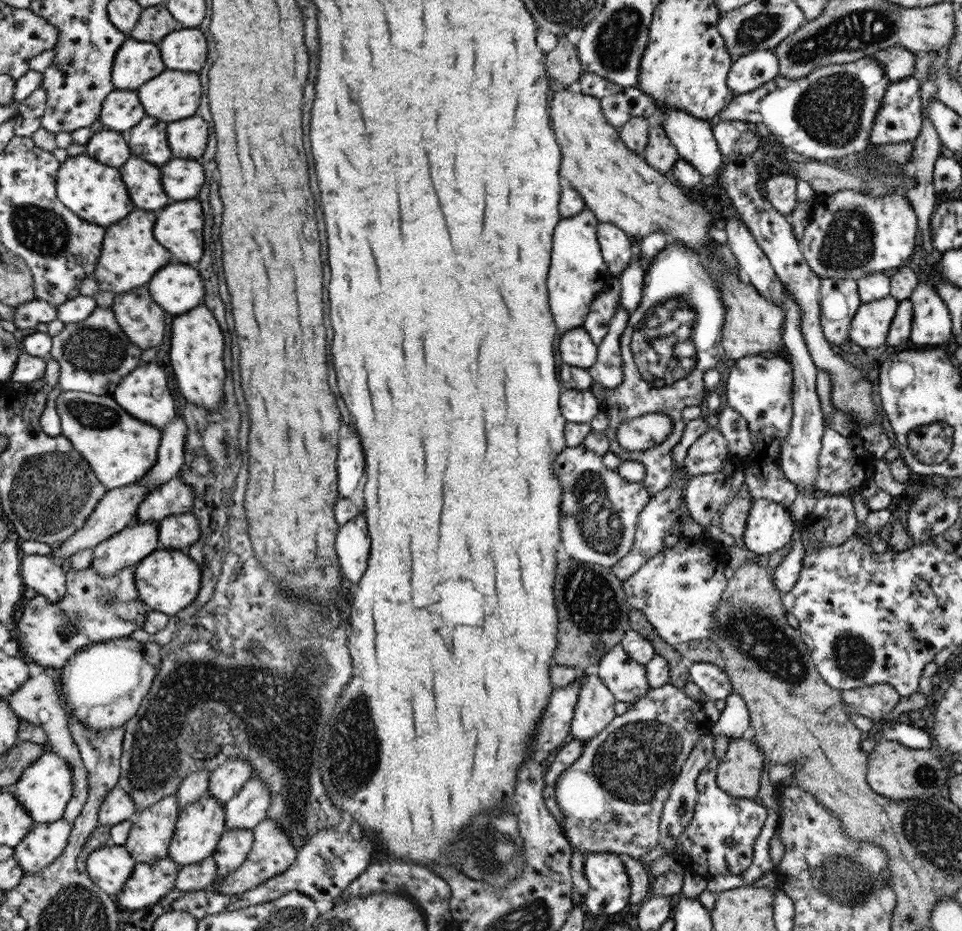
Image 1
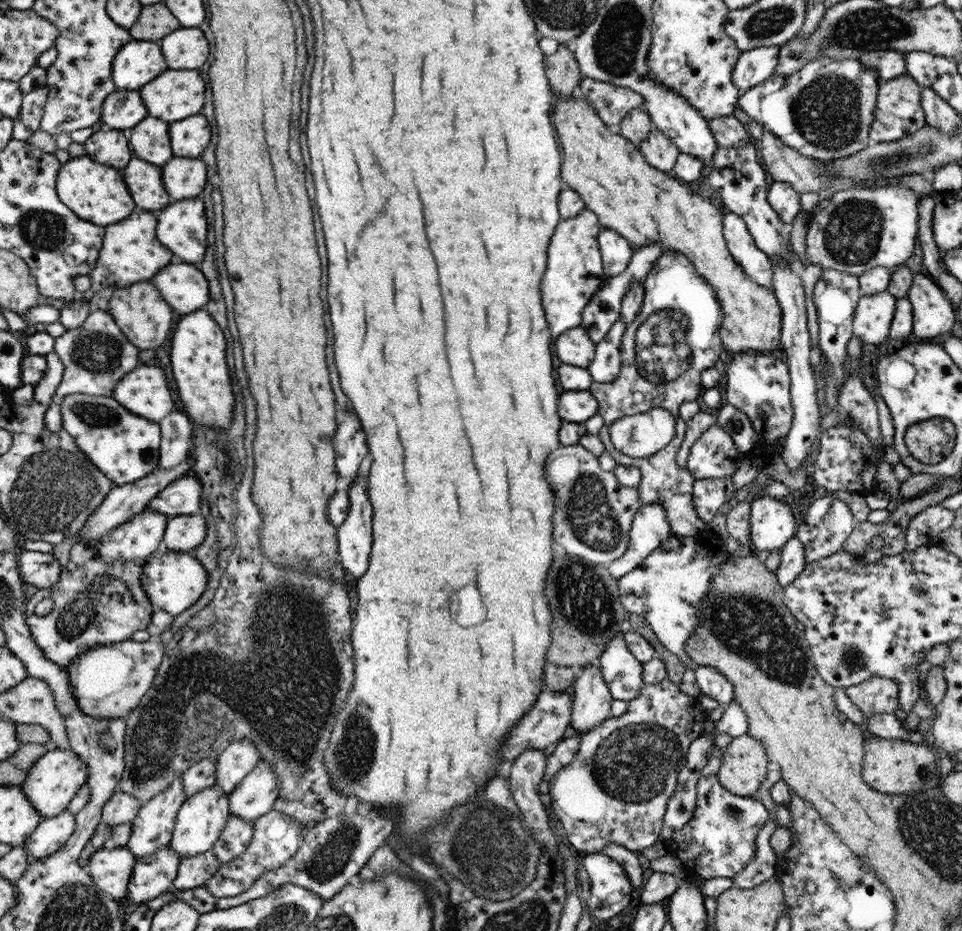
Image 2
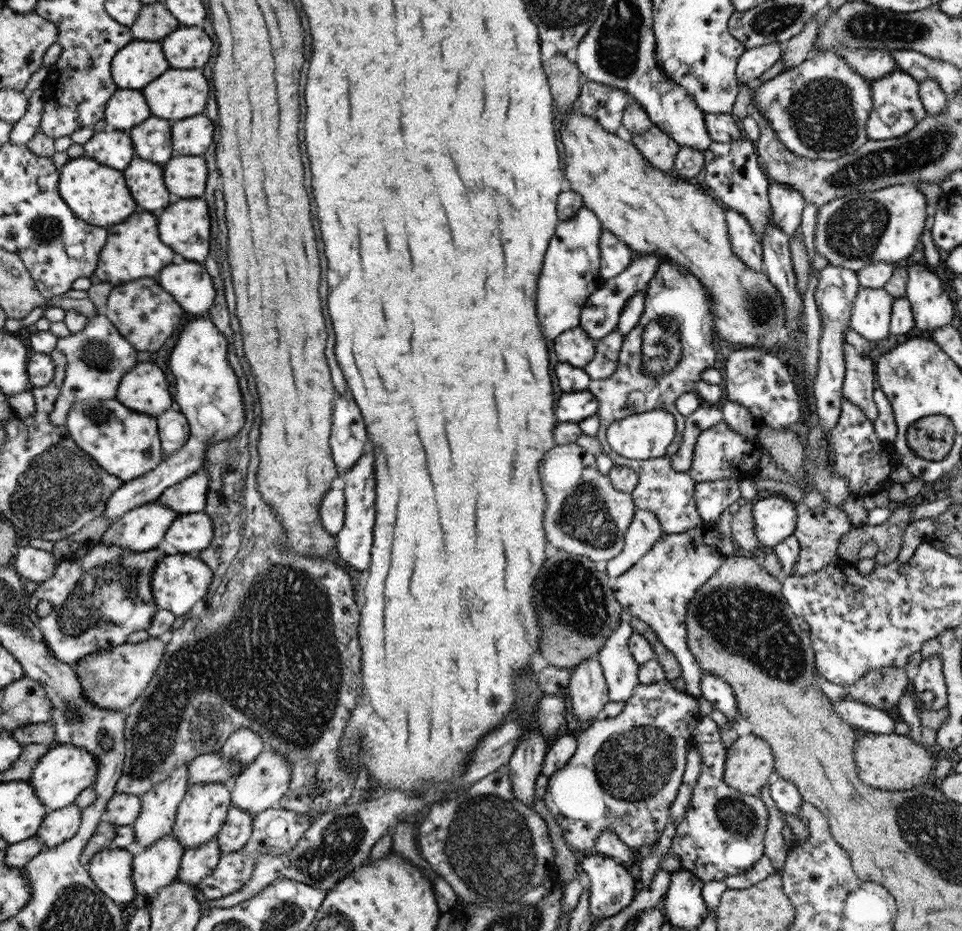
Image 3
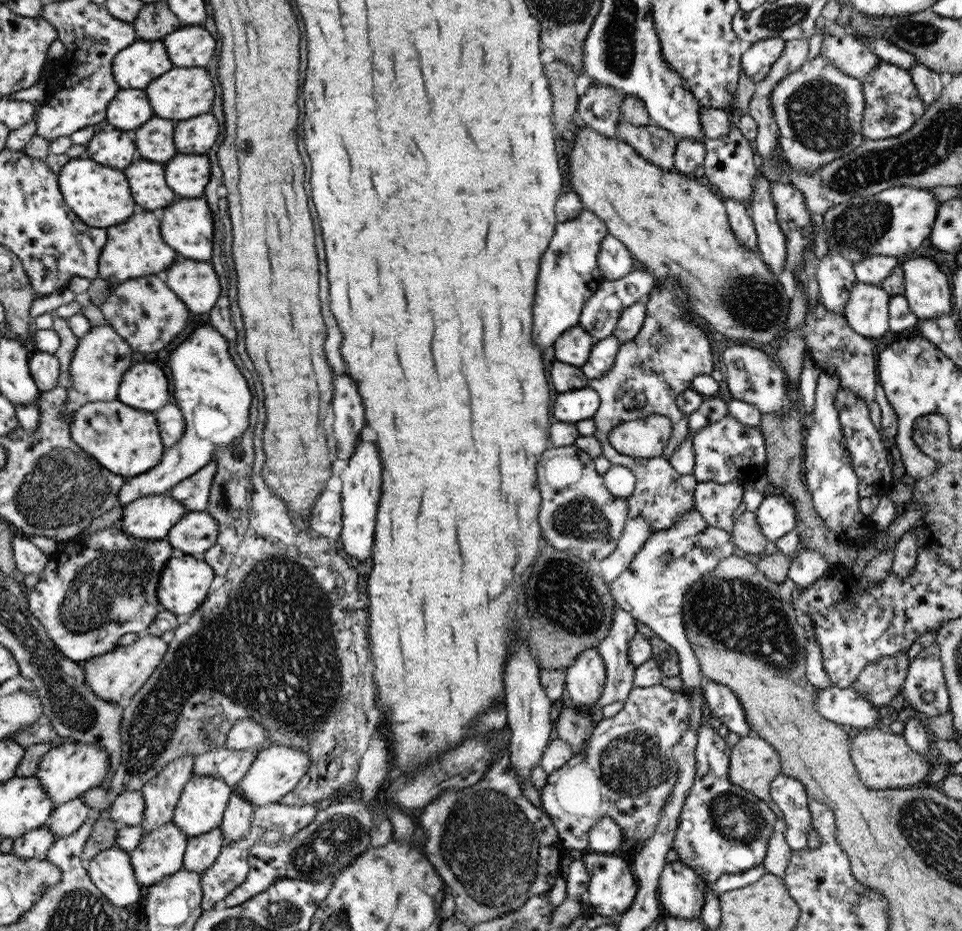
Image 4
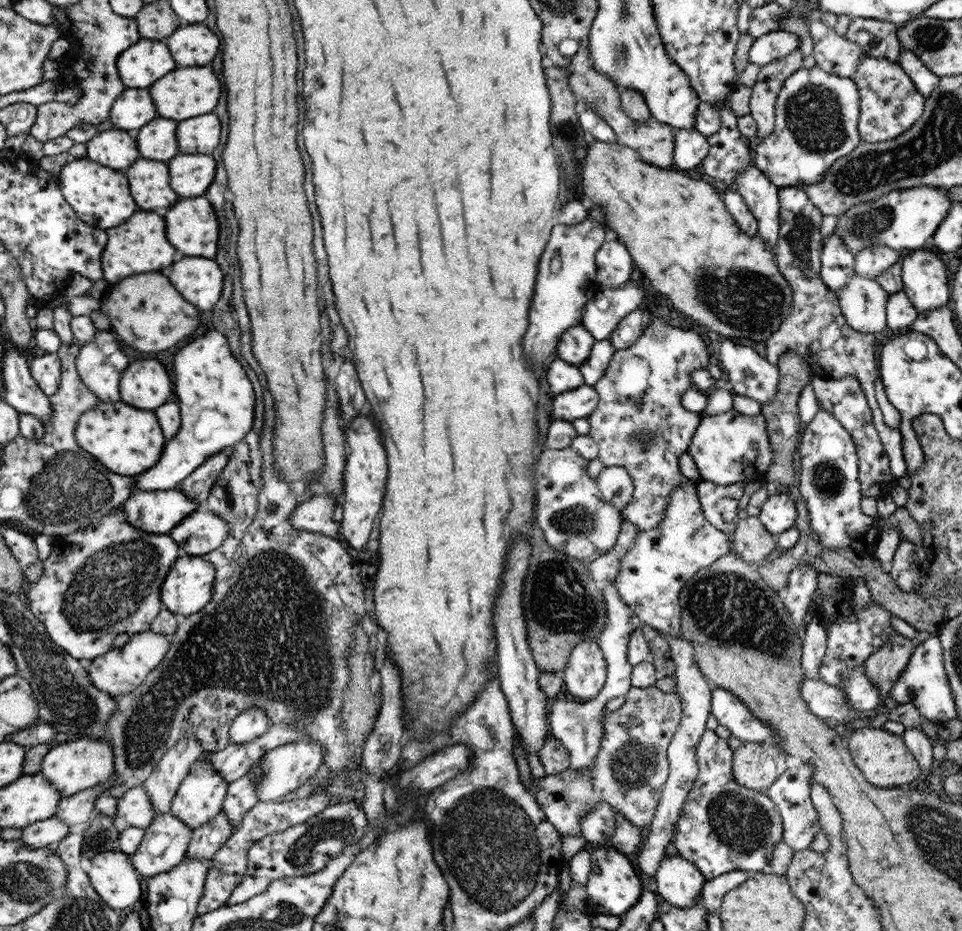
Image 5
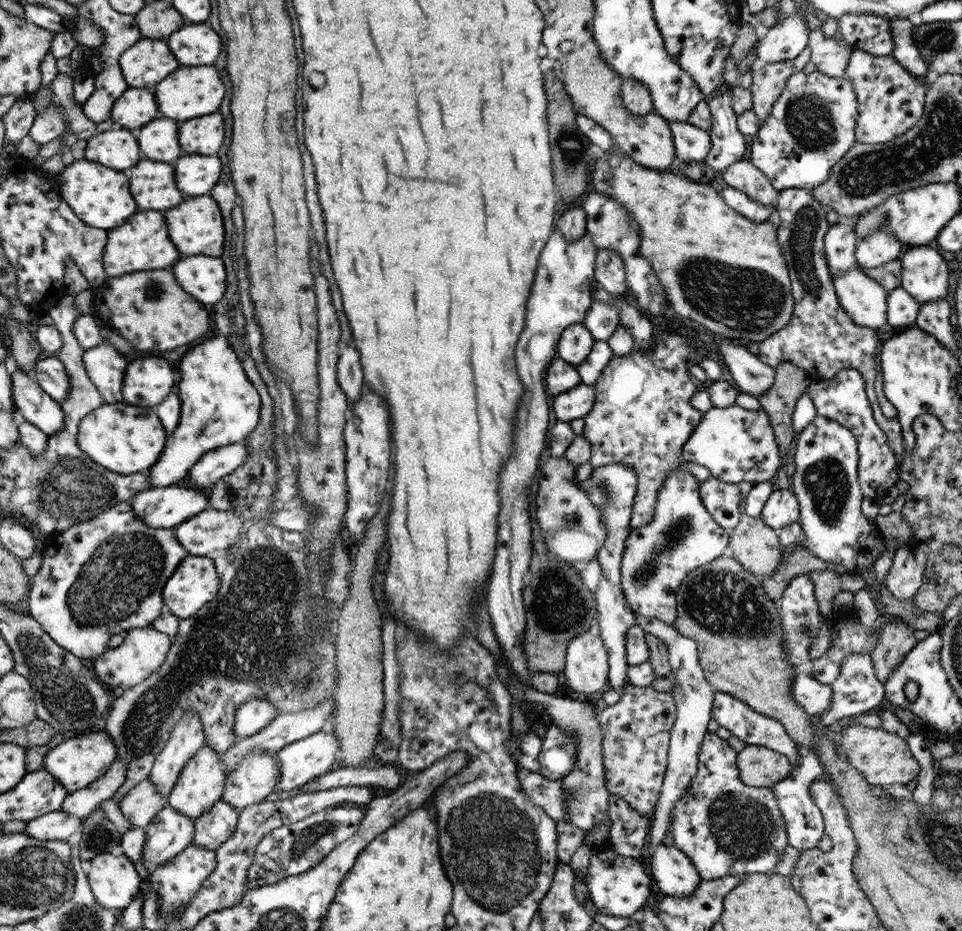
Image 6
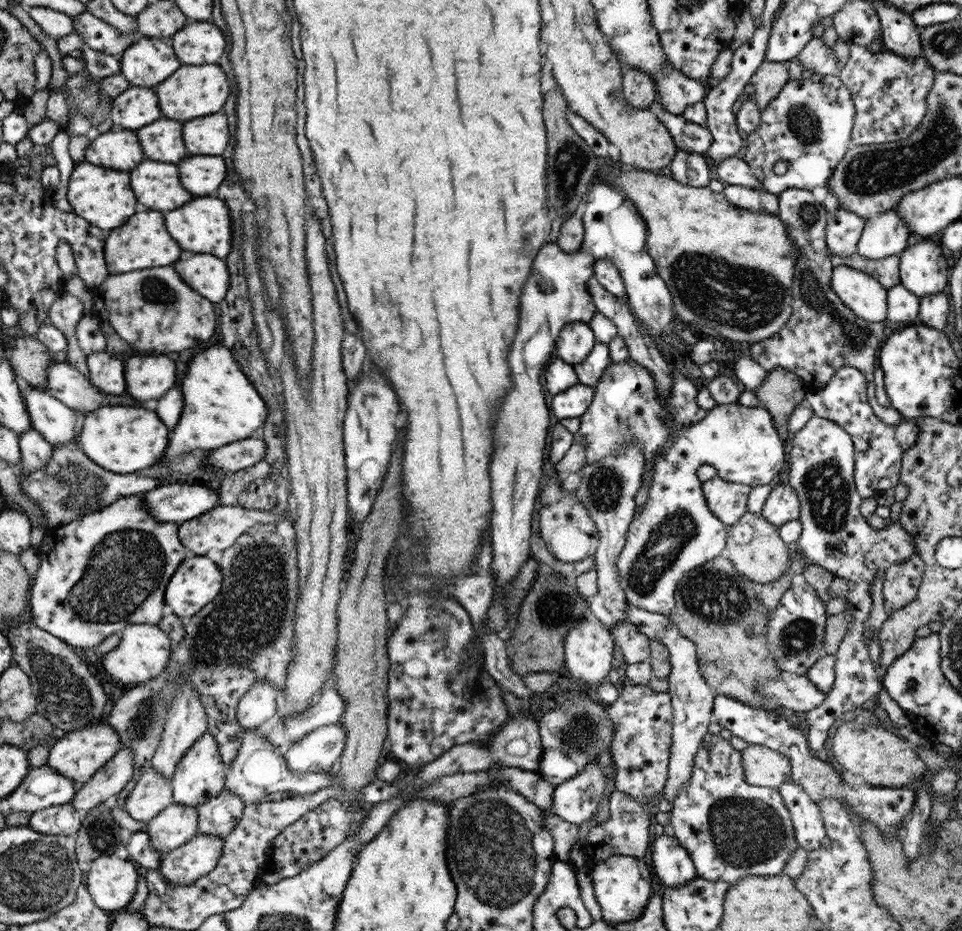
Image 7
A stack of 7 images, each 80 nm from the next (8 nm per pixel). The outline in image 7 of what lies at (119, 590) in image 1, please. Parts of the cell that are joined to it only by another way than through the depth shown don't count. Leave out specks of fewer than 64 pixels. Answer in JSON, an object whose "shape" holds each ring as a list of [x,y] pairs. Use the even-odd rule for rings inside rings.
{"shape":[[[131,495],[69,524],[47,528],[44,541],[36,548],[40,566],[34,577],[34,596],[29,610],[34,624],[79,650],[94,649],[110,635],[120,637],[133,624],[158,624],[164,608],[164,586],[181,563],[195,555],[180,540],[180,526],[157,520],[144,496]]]}

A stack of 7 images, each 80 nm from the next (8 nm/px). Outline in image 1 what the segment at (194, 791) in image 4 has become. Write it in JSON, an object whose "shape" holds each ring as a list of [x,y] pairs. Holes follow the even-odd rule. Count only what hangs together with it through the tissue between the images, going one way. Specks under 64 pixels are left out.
{"shape":[[[208,792],[198,800],[190,802],[177,816],[177,828],[169,846],[169,857],[182,867],[184,864],[201,863],[217,850],[217,844],[226,831],[225,805]]]}

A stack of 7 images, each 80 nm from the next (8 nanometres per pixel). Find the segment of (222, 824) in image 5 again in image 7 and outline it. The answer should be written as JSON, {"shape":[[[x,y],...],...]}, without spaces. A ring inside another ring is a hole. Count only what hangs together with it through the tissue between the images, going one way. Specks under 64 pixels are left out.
{"shape":[[[226,791],[207,800],[200,807],[198,833],[226,838],[244,814],[245,801],[237,793]]]}

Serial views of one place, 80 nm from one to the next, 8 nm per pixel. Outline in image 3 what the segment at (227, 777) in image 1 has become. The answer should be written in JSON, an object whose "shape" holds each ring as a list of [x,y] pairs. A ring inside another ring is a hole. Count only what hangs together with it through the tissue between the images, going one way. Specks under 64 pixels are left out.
{"shape":[[[241,728],[230,736],[220,754],[223,758],[231,758],[241,766],[247,767],[262,754],[264,749],[266,747],[262,740],[258,740],[258,736],[254,736],[247,728]]]}

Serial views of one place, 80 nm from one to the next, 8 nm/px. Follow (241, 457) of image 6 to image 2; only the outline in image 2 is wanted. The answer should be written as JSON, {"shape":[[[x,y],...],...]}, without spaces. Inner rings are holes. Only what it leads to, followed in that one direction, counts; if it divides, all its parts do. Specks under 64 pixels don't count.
{"shape":[[[194,476],[170,483],[160,495],[150,500],[146,510],[156,511],[168,517],[196,515],[203,508],[202,494],[205,484]]]}

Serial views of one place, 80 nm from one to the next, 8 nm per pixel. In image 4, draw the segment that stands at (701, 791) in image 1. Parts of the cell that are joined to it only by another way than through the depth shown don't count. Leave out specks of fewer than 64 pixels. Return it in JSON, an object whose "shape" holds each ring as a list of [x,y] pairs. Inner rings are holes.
{"shape":[[[702,721],[697,730],[697,738],[695,750],[697,771],[679,816],[673,849],[678,853],[680,862],[694,870],[709,884],[716,882],[723,874],[738,874],[762,865],[767,855],[768,837],[775,824],[780,824],[780,821],[762,799],[729,781],[731,749],[726,743],[726,738],[718,735],[717,728],[708,724],[708,721]]]}

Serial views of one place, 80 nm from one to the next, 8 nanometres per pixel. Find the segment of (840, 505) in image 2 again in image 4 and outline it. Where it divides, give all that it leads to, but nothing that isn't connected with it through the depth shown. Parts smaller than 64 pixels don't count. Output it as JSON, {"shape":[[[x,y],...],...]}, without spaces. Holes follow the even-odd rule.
{"shape":[[[802,547],[790,563],[787,578],[799,589],[807,589],[829,567],[829,562],[820,551]]]}

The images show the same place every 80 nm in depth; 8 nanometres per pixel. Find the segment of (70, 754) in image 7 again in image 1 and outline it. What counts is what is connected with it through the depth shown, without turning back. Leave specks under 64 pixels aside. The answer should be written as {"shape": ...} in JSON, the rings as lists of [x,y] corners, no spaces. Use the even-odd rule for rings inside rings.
{"shape":[[[49,749],[36,762],[24,769],[18,782],[11,787],[17,800],[28,809],[36,824],[44,824],[60,820],[74,792],[74,776],[72,765],[62,756],[52,753]]]}

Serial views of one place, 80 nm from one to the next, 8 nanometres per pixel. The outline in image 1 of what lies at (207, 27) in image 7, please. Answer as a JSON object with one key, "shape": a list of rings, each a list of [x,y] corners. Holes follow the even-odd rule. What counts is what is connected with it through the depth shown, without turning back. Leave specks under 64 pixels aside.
{"shape":[[[199,28],[171,32],[161,40],[160,50],[165,68],[170,70],[198,73],[207,61],[207,40]]]}

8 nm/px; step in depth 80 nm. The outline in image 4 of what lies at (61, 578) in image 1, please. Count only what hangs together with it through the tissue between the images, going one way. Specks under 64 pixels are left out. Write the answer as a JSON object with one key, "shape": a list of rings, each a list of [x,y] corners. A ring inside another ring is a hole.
{"shape":[[[13,536],[13,555],[20,574],[38,574],[46,570],[50,555],[42,552],[28,537]]]}

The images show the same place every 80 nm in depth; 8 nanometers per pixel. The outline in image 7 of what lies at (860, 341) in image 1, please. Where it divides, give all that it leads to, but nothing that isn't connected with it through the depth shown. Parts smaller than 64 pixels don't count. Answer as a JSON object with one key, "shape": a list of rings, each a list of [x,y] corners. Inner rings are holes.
{"shape":[[[848,266],[833,268],[832,290],[858,317],[868,322],[883,322],[887,318],[887,292],[872,276]]]}

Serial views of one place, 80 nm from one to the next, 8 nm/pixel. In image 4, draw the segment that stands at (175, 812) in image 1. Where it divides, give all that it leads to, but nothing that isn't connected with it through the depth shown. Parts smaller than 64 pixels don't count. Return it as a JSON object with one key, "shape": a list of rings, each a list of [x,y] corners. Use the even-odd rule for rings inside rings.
{"shape":[[[188,753],[173,760],[165,770],[148,781],[142,792],[145,797],[145,818],[141,824],[144,834],[157,830],[173,822],[177,804],[185,784],[193,774],[193,762],[196,755]]]}

